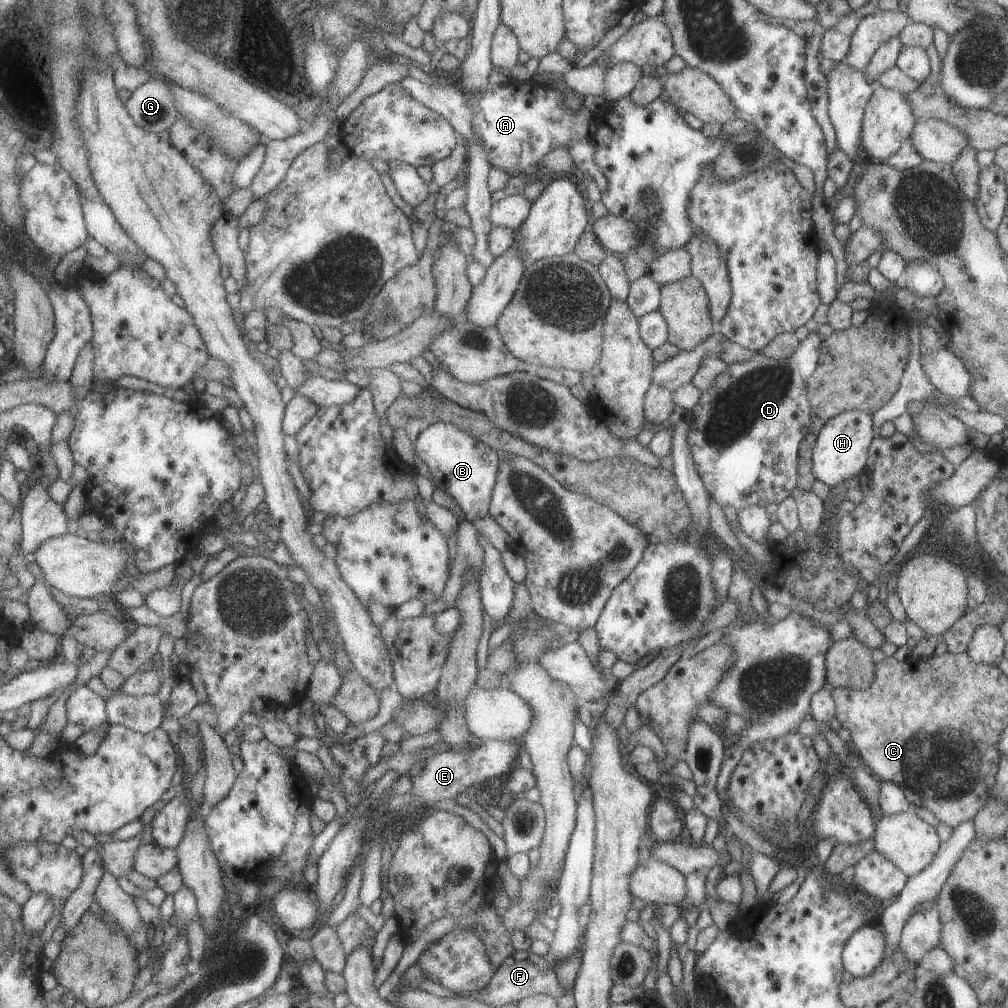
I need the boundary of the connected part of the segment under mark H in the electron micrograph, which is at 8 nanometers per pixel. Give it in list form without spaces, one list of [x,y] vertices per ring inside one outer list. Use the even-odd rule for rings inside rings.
[[[843,411],[827,419],[816,436],[812,448],[812,473],[815,479],[827,486],[836,487],[851,477],[857,477],[865,468],[868,448],[876,435],[872,415],[863,411]]]

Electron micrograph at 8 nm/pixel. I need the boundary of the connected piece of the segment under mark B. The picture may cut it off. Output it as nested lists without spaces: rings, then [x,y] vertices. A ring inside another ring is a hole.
[[[441,421],[423,425],[415,440],[414,451],[427,465],[433,480],[459,505],[463,520],[471,523],[473,519],[487,516],[500,463],[498,453],[464,430]]]

